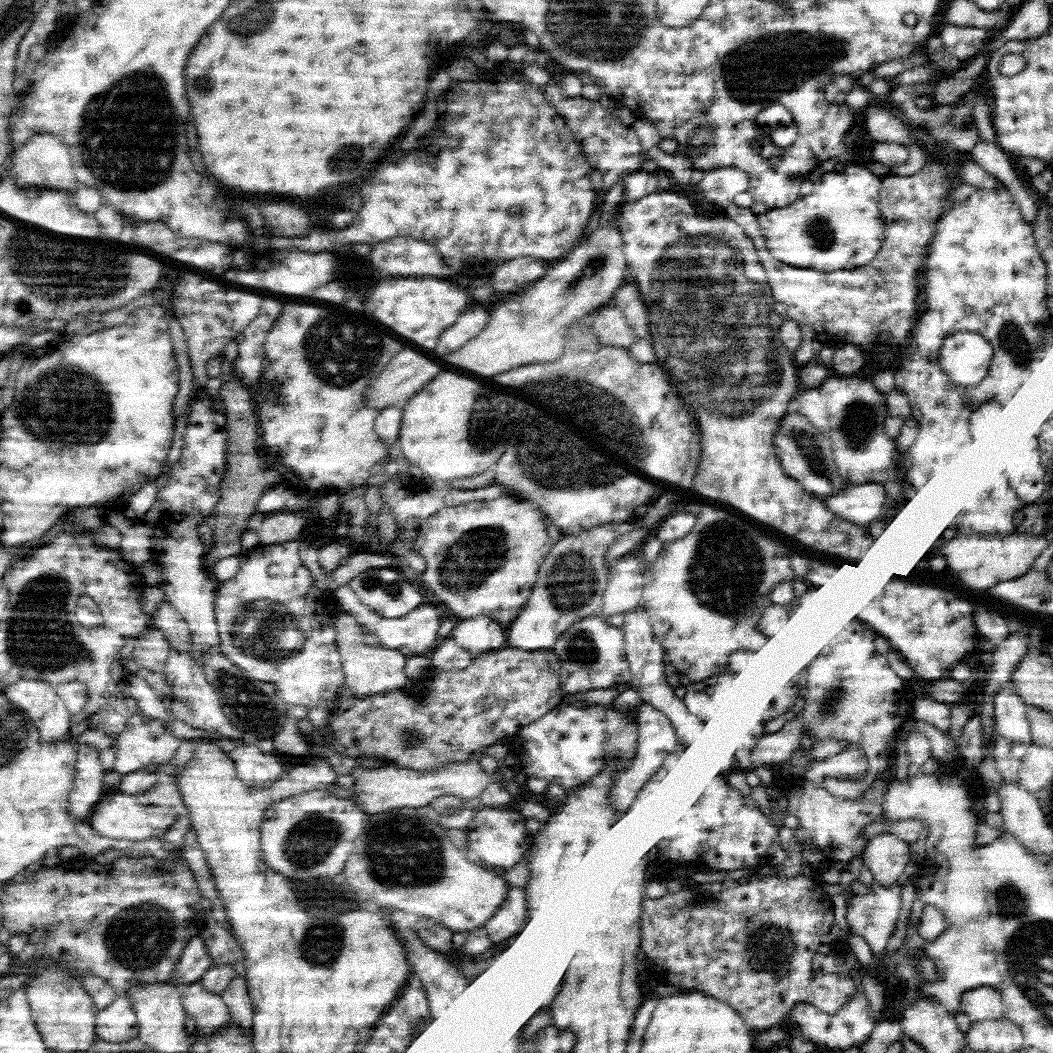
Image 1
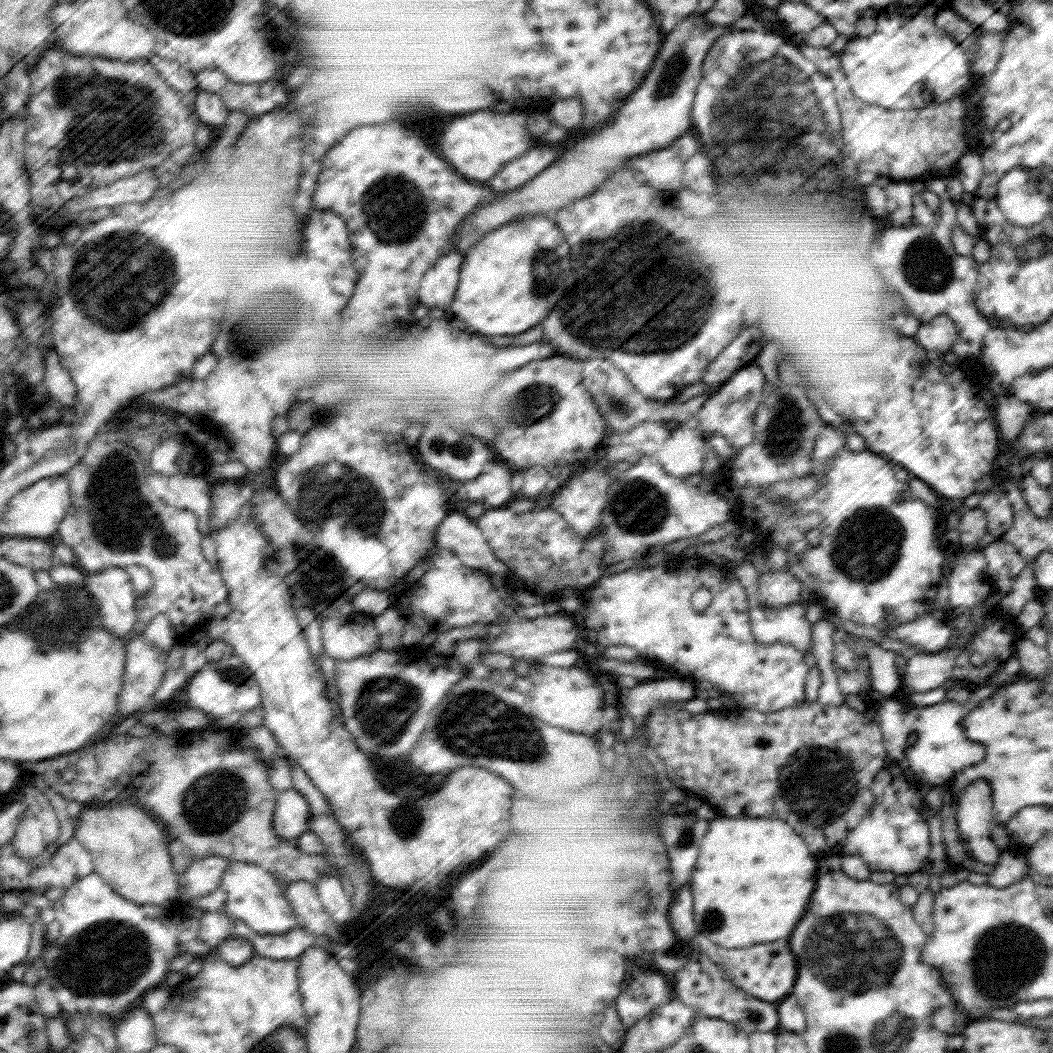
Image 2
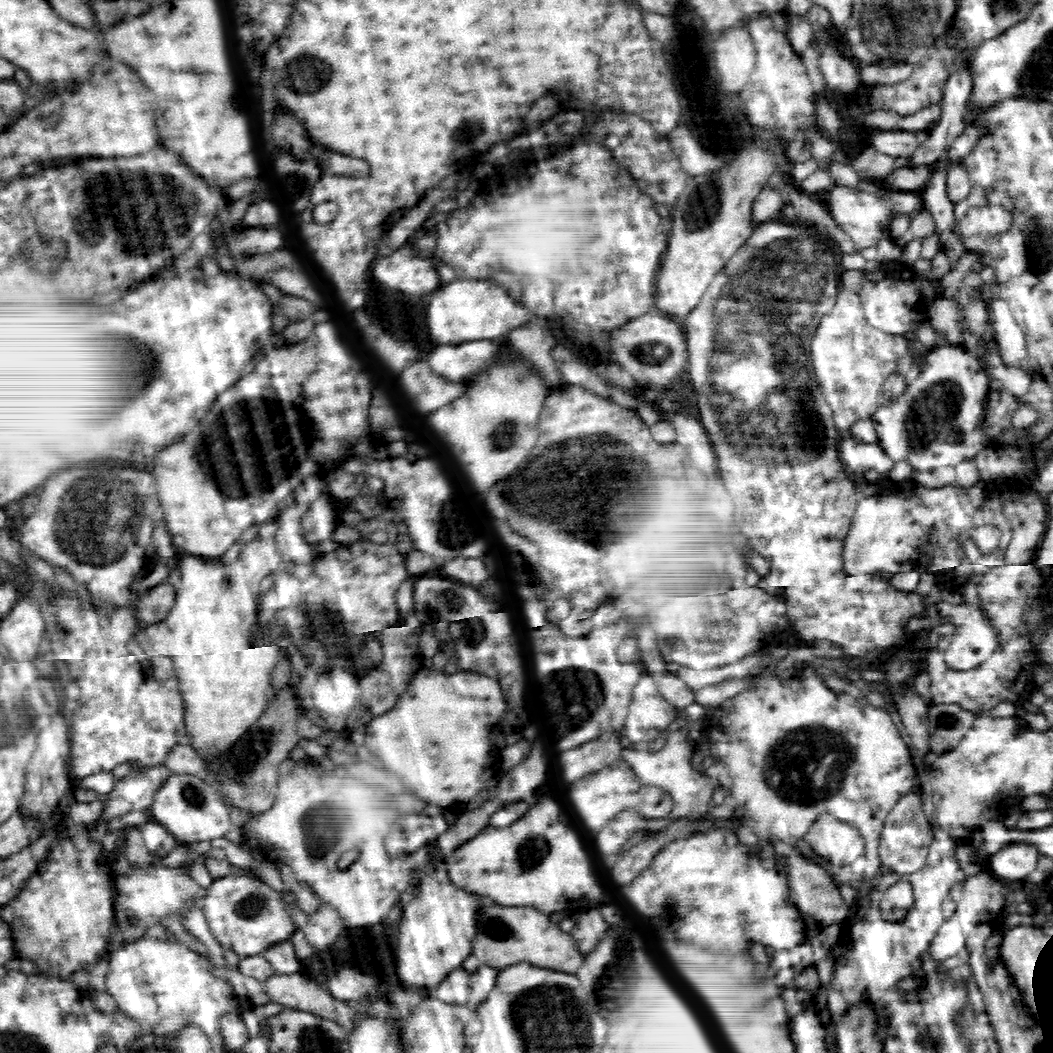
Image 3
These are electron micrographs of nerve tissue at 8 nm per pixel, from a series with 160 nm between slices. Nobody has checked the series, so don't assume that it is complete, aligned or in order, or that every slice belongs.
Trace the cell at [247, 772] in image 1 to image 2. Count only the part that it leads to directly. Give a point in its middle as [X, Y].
[353, 636]

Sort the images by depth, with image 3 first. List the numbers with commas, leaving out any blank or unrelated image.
3, 2, 1

